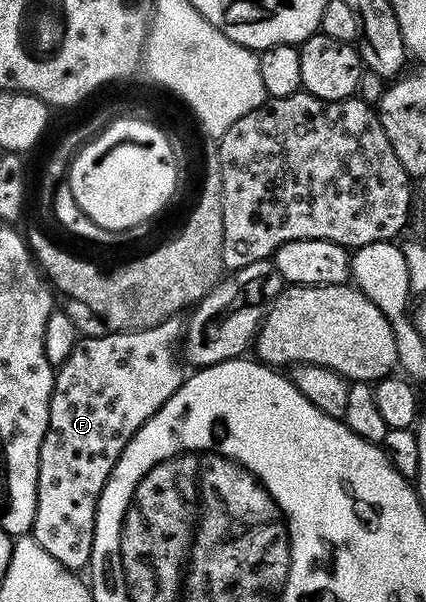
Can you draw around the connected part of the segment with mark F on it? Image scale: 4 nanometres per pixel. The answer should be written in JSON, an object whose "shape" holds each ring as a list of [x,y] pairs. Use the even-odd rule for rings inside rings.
{"shape":[[[176,315],[157,327],[135,329],[131,333],[109,331],[100,337],[80,337],[73,351],[69,351],[69,359],[55,369],[55,386],[49,399],[49,423],[39,452],[37,511],[30,536],[42,549],[49,551],[61,567],[83,571],[90,566],[99,496],[117,459],[121,459],[135,432],[178,391],[185,380],[184,366],[177,356],[184,332],[184,318]]]}

